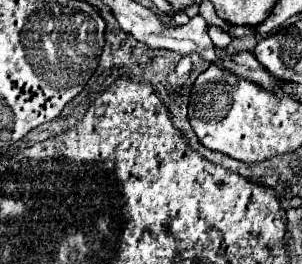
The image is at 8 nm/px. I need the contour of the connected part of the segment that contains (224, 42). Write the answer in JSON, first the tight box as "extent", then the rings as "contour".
{"extent":[208,25,230,49],"contour":[[[208,25],[208,33],[210,33],[212,43],[214,43],[218,49],[228,47],[228,43],[230,43],[230,35],[228,35],[224,29],[220,29],[220,27],[216,27],[216,25]]]}

